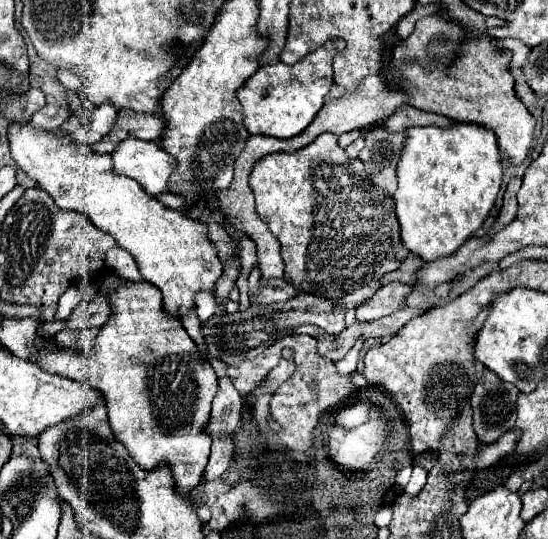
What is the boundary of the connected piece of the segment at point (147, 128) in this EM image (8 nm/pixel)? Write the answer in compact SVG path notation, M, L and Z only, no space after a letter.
M123 110L117 116L117 122L113 130L101 138L99 144L93 146L95 152L107 152L111 154L119 142L131 138L139 140L159 140L163 136L165 122L155 114L141 114L133 110Z

